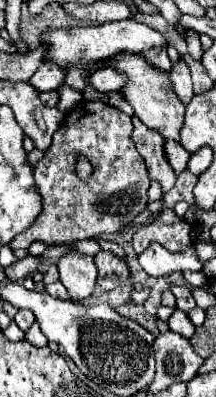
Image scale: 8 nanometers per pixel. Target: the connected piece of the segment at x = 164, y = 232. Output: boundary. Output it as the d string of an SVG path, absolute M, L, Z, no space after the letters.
M163 209L153 221L141 225L133 235L135 253L143 253L153 241L167 247L169 251L181 251L191 245L191 223L185 223L173 213L173 209Z

